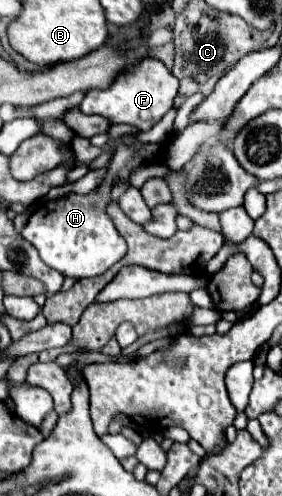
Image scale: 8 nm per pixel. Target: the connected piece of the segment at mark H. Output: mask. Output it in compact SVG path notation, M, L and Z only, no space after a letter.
M120 146L112 158L112 168L104 184L94 194L60 196L60 200L48 200L34 210L34 214L28 218L20 234L24 234L24 238L30 244L34 244L34 248L40 252L40 258L48 266L56 268L64 276L92 278L104 274L110 266L114 266L118 260L126 256L126 240L114 228L112 220L108 220L110 216L106 214L106 204L110 202L110 188L112 188L110 182L114 172L120 166L124 166L130 158L132 158L132 148Z

